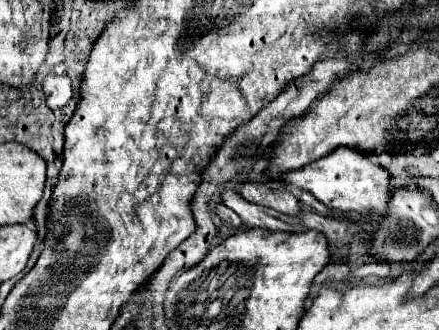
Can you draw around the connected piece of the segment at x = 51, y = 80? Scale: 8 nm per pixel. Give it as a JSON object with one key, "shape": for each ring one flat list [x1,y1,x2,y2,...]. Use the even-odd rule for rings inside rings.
{"shape":[[50,74,44,78,42,86,44,86,44,94,46,94,46,106,50,110,64,108,72,100,72,86,70,86,70,78,66,74,64,76]]}

